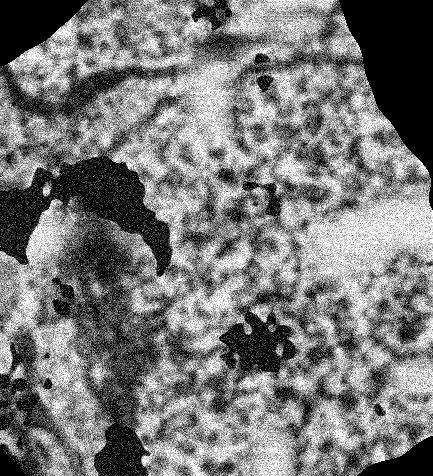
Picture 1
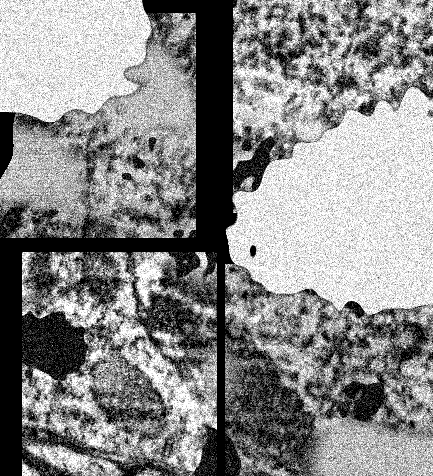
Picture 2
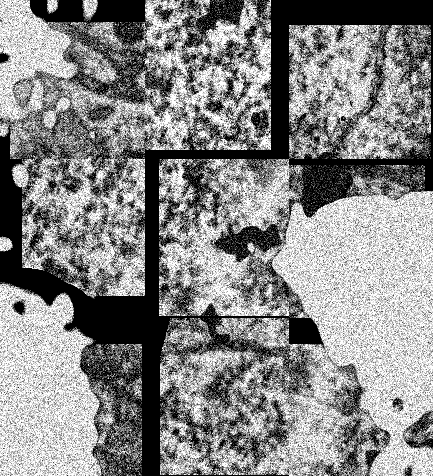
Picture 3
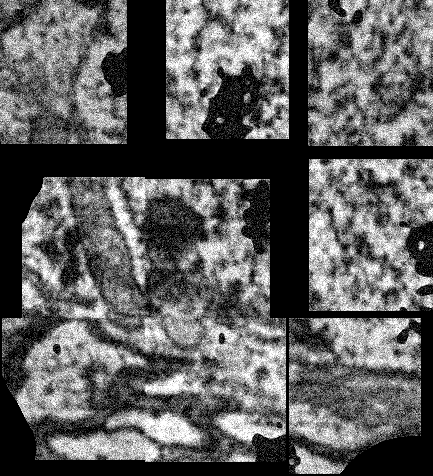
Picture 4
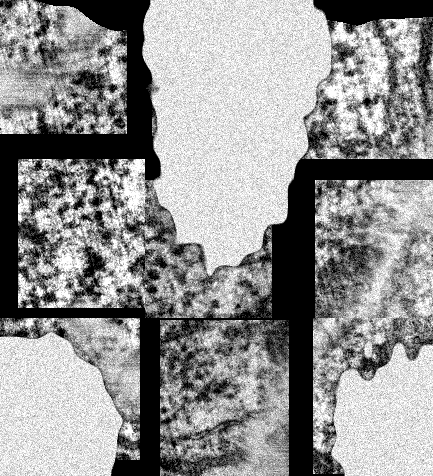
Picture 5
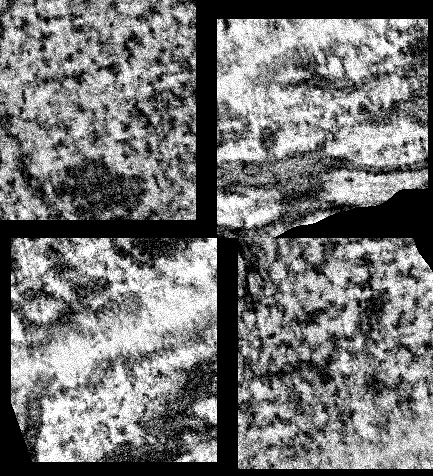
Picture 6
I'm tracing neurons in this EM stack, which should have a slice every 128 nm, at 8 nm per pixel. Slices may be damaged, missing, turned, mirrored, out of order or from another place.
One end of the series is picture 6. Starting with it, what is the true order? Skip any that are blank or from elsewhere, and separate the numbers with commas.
6, 4, 3, 2, 1, 5

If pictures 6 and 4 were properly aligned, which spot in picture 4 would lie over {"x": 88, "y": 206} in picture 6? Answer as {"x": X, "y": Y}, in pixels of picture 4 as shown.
{"x": 145, "y": 245}

